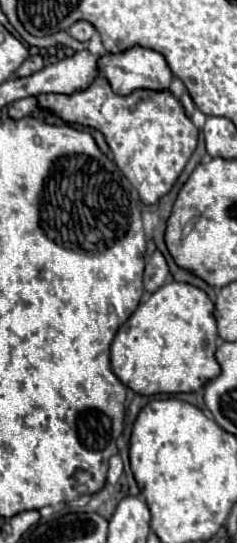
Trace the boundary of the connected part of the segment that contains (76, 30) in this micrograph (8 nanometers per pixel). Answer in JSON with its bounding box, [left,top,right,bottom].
[69,21,95,41]

